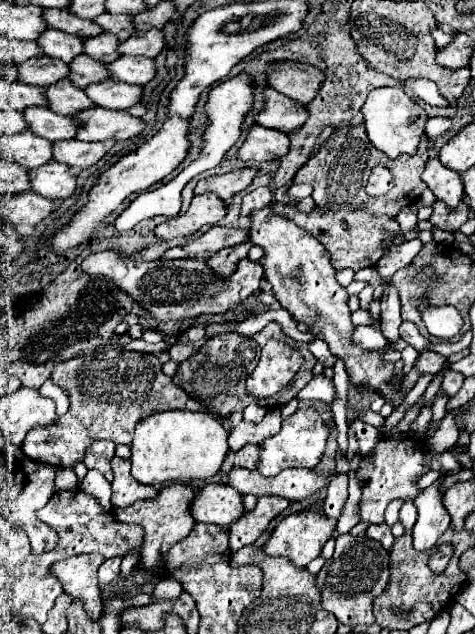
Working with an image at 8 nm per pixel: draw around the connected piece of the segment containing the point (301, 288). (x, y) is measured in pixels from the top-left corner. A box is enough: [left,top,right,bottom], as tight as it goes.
[249,208,405,408]

